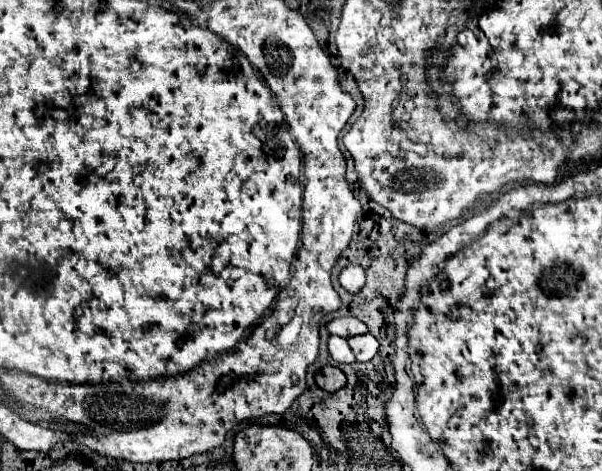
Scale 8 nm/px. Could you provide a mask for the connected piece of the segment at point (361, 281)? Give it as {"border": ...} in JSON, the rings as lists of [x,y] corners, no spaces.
{"border":[[[347,266],[341,274],[339,274],[339,282],[341,286],[351,292],[351,294],[357,294],[361,292],[361,288],[365,286],[365,270],[361,266]]]}

